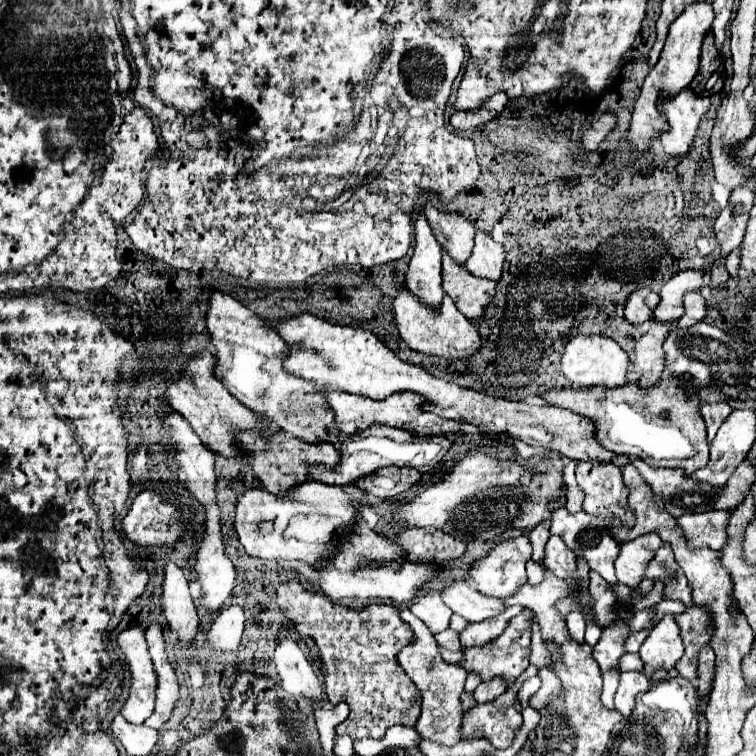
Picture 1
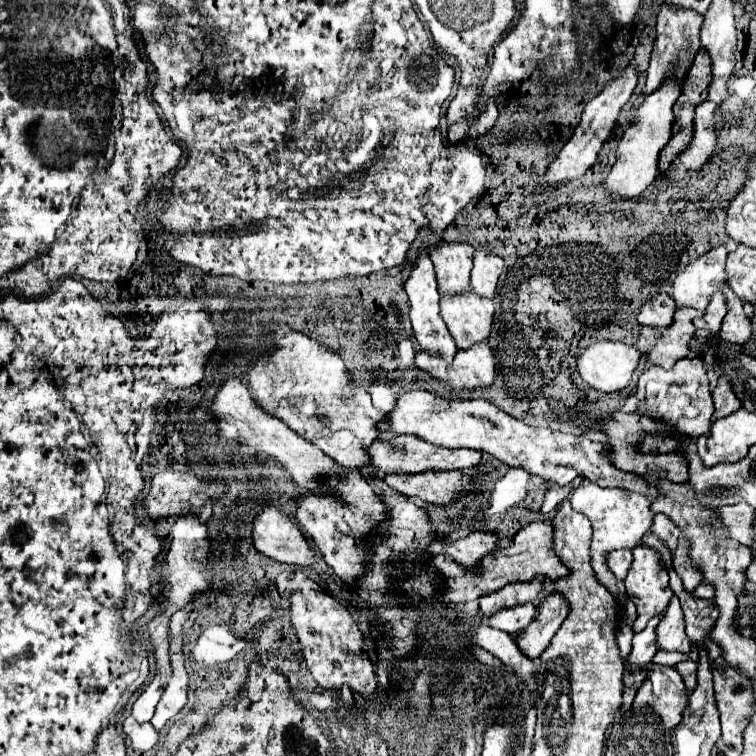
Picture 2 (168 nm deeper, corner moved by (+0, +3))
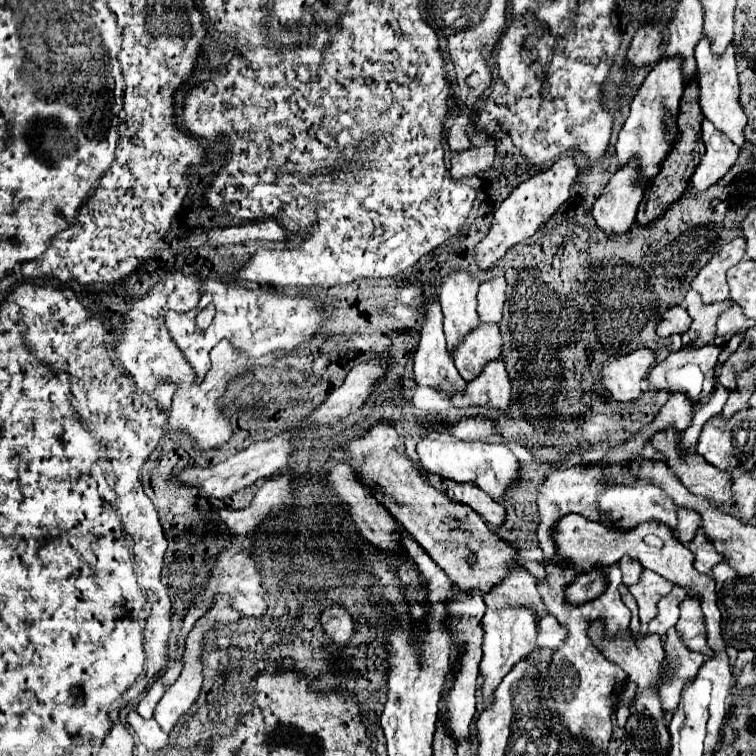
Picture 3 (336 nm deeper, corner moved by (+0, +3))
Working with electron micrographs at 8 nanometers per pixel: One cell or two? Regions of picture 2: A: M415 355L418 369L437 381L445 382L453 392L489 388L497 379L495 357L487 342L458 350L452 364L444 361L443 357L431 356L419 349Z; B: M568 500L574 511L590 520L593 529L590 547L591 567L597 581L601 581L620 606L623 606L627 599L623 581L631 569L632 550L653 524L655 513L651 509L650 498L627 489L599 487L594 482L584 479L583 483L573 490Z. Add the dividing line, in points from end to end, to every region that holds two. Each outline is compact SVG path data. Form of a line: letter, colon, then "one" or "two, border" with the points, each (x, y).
A: one
B: two, border (631, 550), (629, 548), (612, 549), (606, 556), (608, 568), (622, 581)

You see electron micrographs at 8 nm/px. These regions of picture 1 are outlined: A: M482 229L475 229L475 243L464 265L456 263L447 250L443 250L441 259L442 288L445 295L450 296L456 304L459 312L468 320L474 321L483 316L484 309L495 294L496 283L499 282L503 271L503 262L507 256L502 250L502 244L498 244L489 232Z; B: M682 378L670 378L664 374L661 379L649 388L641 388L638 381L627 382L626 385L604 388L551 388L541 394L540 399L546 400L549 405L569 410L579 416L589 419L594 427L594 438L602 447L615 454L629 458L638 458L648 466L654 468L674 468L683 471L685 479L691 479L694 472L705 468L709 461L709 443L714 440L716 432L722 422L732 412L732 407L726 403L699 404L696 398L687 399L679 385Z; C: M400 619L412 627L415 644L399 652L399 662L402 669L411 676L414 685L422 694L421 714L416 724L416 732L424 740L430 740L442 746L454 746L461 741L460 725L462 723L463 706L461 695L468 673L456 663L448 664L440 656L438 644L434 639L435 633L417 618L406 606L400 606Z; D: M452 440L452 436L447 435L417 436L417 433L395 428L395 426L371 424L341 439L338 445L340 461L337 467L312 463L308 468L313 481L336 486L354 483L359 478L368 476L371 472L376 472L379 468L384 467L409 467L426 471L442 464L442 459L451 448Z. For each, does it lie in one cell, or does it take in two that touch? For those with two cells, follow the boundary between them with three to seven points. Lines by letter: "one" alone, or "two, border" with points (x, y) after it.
A: two, border (462, 265), (475, 275), (487, 277), (495, 283)
B: two, border (701, 404), (698, 407), (698, 411), (704, 423), (706, 439), (709, 442)
C: one
D: one

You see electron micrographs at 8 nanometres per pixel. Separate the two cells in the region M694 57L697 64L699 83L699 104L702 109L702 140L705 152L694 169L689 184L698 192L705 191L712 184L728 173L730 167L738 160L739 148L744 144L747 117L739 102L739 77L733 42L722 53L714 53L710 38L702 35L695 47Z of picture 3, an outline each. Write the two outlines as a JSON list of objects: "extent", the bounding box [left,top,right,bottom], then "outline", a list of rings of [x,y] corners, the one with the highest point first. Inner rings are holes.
[{"extent":[694,35,747,148],"outline":[[[702,35],[695,47],[694,57],[697,64],[697,79],[699,83],[699,104],[703,118],[710,120],[722,134],[732,143],[741,148],[744,144],[747,117],[739,102],[739,77],[737,72],[736,54],[733,42],[722,53],[714,53],[710,38]]]},{"extent":[689,118,739,192],"outline":[[[705,118],[702,121],[702,140],[705,152],[689,180],[689,184],[698,192],[717,184],[738,160],[739,155],[739,147]]]}]

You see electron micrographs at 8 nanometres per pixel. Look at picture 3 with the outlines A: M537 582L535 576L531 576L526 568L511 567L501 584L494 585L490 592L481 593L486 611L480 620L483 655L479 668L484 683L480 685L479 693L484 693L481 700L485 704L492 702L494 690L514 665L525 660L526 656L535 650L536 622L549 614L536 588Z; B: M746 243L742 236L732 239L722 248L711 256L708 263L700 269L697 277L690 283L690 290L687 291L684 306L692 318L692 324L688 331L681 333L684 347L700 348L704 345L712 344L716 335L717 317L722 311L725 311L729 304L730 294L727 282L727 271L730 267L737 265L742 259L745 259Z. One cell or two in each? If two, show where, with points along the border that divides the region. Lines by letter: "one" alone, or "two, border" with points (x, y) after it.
A: two, border (486, 608), (507, 607), (509, 605), (529, 607), (535, 612), (534, 618), (537, 621)
B: two, border (690, 290), (695, 290), (699, 297), (706, 302), (728, 300)

